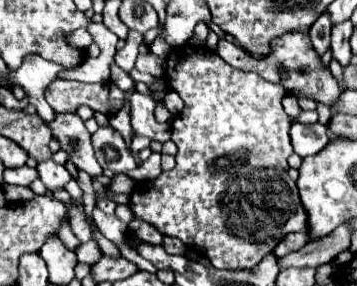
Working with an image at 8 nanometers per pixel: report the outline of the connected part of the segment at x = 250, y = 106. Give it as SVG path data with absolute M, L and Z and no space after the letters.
M182 46L182 48L172 48L172 52L168 54L166 60L166 78L172 90L176 90L182 100L184 100L184 110L180 114L174 116L172 120L172 142L178 146L176 152L176 166L174 170L162 172L156 180L152 182L138 182L130 194L130 208L134 212L134 218L142 218L146 222L150 222L156 230L160 230L164 236L174 236L178 240L184 242L184 246L192 252L198 252L206 258L210 258L214 268L226 268L226 270L240 270L240 268L254 268L268 252L272 252L278 242L290 234L290 232L310 232L308 222L306 222L306 210L300 202L300 194L296 188L296 182L290 180L288 176L288 156L294 152L292 144L290 144L290 122L288 116L282 108L282 96L286 94L286 90L282 88L282 84L274 84L264 80L262 76L258 76L256 72L244 72L238 70L230 64L226 64L216 52L212 52L206 46Z

